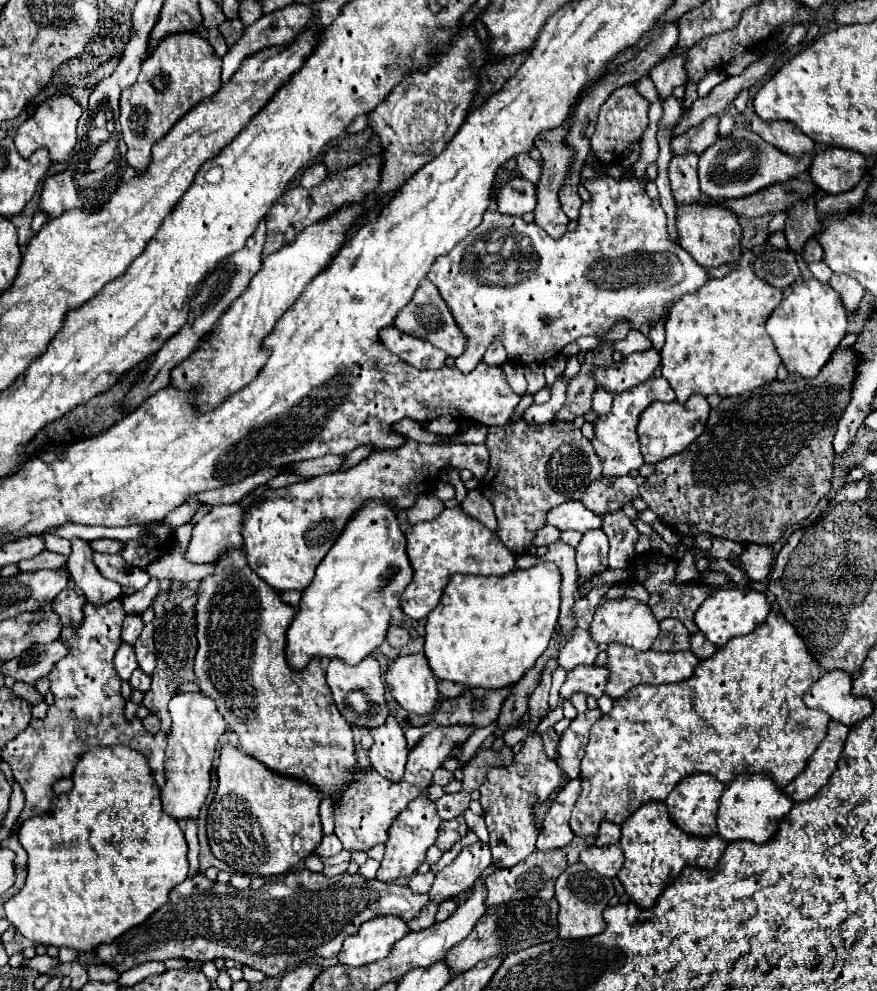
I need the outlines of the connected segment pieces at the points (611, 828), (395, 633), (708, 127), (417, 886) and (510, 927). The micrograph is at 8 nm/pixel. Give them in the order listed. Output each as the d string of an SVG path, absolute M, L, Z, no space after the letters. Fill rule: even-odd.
M601 823L601 825L599 825L599 833L597 833L595 845L599 845L599 847L617 845L617 843L619 843L619 837L621 837L619 825L615 825L615 823Z
M391 625L389 627L389 631L387 631L387 641L391 643L391 647L395 647L395 649L403 649L403 647L407 647L409 643L411 643L411 635L409 635L409 631L405 629L405 627L397 627L397 625Z
M711 115L697 127L691 127L683 135L673 137L673 141L671 141L673 155L683 155L687 151L701 155L701 151L705 151L709 145L713 145L717 141L717 137L719 137L717 125L719 125L719 117Z
M427 871L427 873L423 873L423 875L419 875L419 873L415 873L411 879L409 879L409 889L413 891L413 893L427 893L429 889L431 889L431 883L433 883L433 871Z
M555 897L551 901L521 899L521 901L509 901L497 907L489 907L485 915L479 919L479 923L475 925L475 929L469 933L469 937L447 953L447 963L451 971L459 975L491 955L499 955L499 953L507 955L507 953L521 951L521 949L555 939L557 937L557 911L559 911L559 903Z

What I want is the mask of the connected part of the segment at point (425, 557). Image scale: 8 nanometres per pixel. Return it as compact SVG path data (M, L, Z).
M461 507L443 509L433 521L417 523L405 531L407 557L413 567L413 581L401 595L401 609L407 617L425 619L441 599L441 593L453 573L471 575L505 575L515 569L515 555L509 551L497 533L487 529L477 519L469 517Z

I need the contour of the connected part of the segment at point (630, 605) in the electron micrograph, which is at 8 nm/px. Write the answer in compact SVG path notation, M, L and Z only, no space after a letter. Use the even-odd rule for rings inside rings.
M623 597L623 599L605 599L597 605L593 621L589 625L589 635L595 639L595 643L621 643L627 647L633 647L635 651L647 651L651 649L653 641L659 635L659 623L653 617L649 605L643 605L635 599Z

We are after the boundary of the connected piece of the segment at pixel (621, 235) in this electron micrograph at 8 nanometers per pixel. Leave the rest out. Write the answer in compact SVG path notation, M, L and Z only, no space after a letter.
M603 175L593 181L583 179L581 183L589 189L591 201L583 203L577 229L567 231L561 239L549 239L543 229L535 223L525 223L521 217L487 209L483 223L467 239L457 243L451 253L441 255L433 263L429 281L439 289L467 339L463 355L457 357L457 367L463 373L471 373L477 367L495 339L501 339L511 361L529 365L551 359L581 335L601 337L621 317L631 319L635 329L645 323L653 325L659 321L667 303L695 293L709 279L707 269L699 267L683 247L669 239L667 217L659 201L649 199L645 193L647 179L613 179Z

